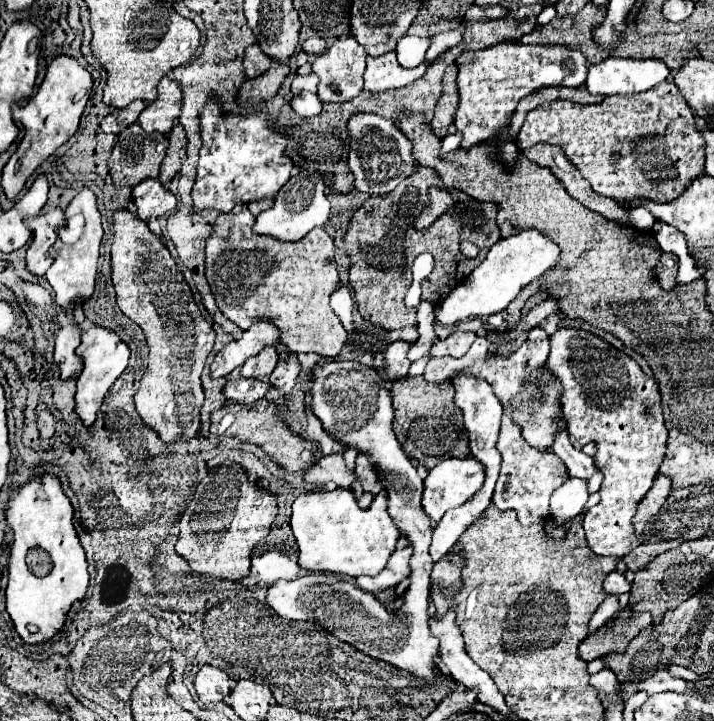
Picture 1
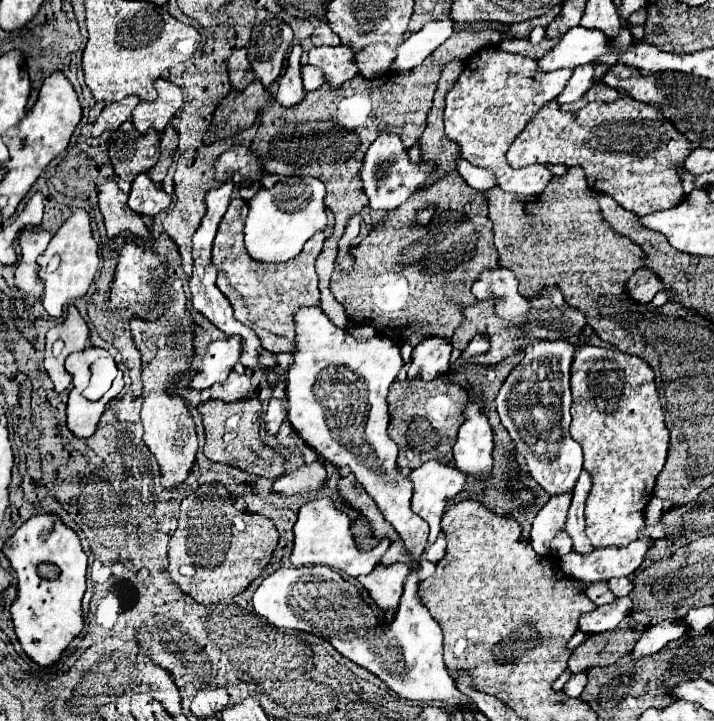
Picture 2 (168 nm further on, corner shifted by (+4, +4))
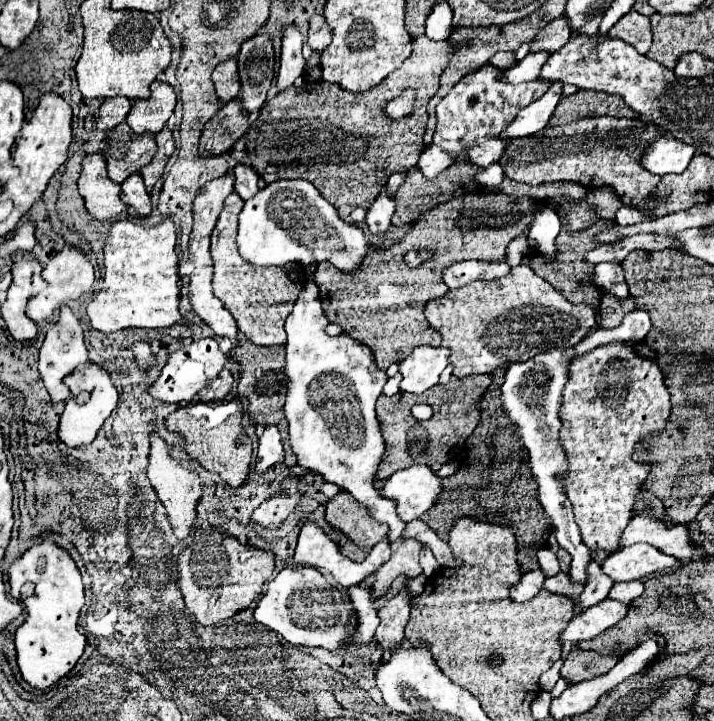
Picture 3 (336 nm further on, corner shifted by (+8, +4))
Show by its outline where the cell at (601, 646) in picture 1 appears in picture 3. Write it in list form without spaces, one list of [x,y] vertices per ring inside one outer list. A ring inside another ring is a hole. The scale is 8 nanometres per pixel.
[[[573,646],[569,656],[565,658],[565,664],[561,668],[561,676],[565,680],[569,680],[571,684],[581,682],[581,680],[589,680],[589,678],[607,674],[617,664],[617,660],[619,660],[617,654],[603,656],[599,652],[581,650],[579,646]]]

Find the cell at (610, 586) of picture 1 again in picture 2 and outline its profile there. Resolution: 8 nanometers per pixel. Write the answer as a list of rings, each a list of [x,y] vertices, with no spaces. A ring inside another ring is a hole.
[[[611,578],[607,586],[615,596],[627,596],[633,590],[633,582],[629,578]]]

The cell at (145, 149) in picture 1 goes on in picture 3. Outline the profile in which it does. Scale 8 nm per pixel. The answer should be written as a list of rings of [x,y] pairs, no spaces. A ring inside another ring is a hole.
[[[121,122],[115,126],[105,140],[105,148],[101,150],[109,178],[117,184],[123,184],[131,174],[139,172],[143,166],[147,166],[157,152],[153,134],[135,134],[127,122]]]

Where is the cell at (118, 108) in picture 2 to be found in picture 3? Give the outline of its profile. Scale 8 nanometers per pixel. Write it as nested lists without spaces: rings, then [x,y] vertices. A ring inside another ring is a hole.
[[[115,96],[115,98],[105,98],[105,104],[99,108],[99,118],[97,118],[97,128],[99,130],[111,130],[119,122],[123,122],[129,114],[131,100],[125,96]]]

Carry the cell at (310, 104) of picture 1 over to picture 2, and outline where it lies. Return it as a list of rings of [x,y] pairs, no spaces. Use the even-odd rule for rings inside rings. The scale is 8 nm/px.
[[[295,44],[291,48],[291,54],[287,58],[287,68],[283,72],[283,76],[279,78],[279,92],[275,96],[277,102],[281,102],[283,106],[295,106],[297,102],[301,102],[301,98],[305,96],[303,90],[303,82],[301,82],[301,72],[299,72],[300,59],[303,49],[299,44]]]

